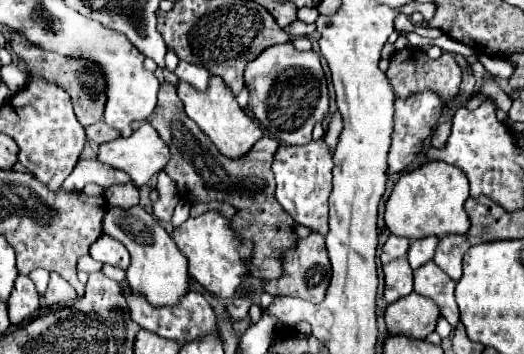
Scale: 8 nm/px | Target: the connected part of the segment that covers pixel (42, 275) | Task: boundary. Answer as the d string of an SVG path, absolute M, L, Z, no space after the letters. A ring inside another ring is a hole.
M35 269L35 271L29 273L29 277L35 281L35 287L37 287L37 291L39 291L39 297L43 299L45 289L47 289L47 283L49 283L49 271L45 271L45 269Z

